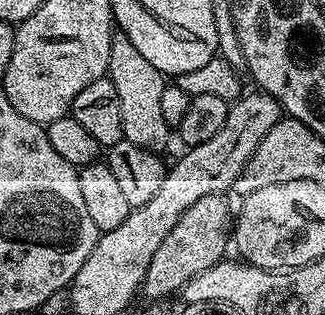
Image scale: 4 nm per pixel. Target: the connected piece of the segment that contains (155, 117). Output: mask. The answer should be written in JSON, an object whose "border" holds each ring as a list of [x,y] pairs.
{"border":[[[122,33],[111,36],[109,49],[109,65],[106,78],[113,81],[113,89],[117,89],[117,97],[121,101],[121,129],[124,140],[138,147],[159,149],[167,139],[169,125],[165,121],[165,113],[161,113],[161,93],[165,86],[165,77]]]}

